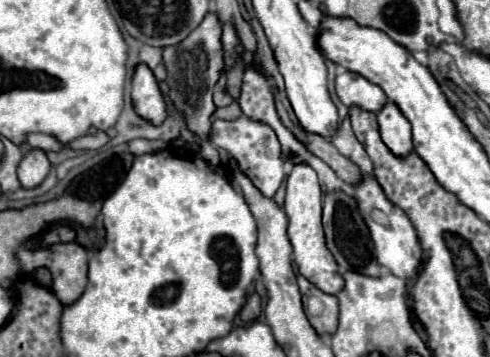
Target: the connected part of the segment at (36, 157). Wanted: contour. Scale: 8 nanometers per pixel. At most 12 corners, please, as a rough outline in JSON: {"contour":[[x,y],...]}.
{"contour":[[29,150],[17,170],[21,186],[33,188],[51,164],[45,150]]}

